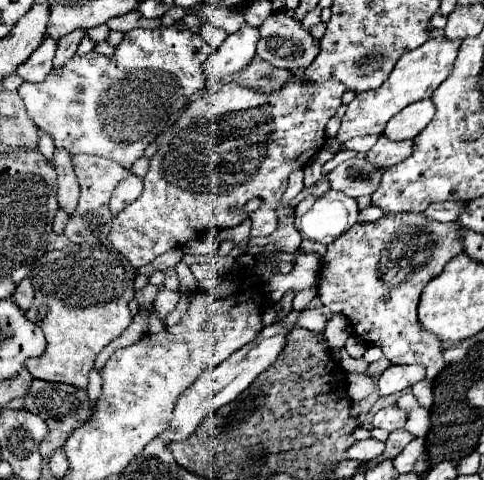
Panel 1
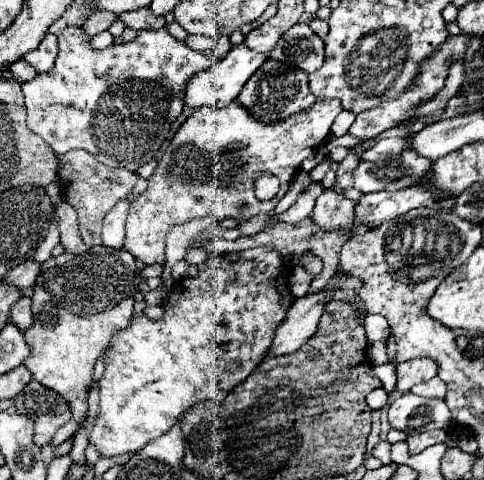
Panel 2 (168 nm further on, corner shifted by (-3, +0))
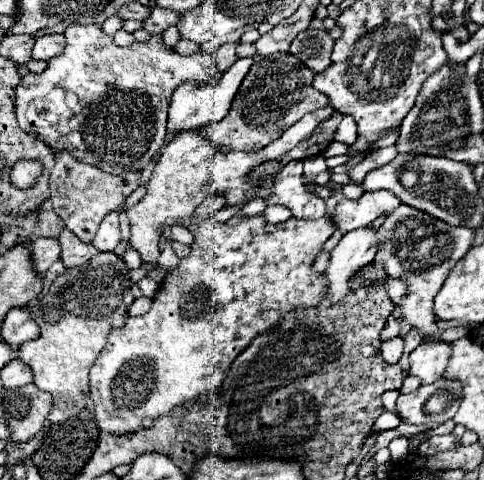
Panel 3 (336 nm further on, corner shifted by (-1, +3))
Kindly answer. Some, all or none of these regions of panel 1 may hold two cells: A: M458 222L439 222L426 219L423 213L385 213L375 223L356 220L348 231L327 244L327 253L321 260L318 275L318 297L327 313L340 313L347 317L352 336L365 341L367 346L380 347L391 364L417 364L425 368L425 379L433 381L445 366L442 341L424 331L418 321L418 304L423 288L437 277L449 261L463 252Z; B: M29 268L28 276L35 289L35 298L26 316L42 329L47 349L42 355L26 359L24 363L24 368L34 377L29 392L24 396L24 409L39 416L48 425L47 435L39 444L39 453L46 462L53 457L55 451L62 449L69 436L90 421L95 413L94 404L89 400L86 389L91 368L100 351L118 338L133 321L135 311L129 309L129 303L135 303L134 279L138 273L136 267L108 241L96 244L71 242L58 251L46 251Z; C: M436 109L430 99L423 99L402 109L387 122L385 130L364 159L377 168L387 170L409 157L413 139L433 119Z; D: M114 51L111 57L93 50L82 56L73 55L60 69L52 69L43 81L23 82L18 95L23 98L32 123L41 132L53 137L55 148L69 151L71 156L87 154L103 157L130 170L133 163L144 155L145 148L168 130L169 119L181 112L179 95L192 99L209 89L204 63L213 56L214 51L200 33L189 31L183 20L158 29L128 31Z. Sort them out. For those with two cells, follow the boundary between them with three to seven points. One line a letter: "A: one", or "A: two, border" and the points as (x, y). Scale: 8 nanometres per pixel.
A: one
B: two, border (34, 379), (65, 382), (85, 388)
C: two, border (382, 134), (392, 140), (409, 138), (412, 140)
D: one

